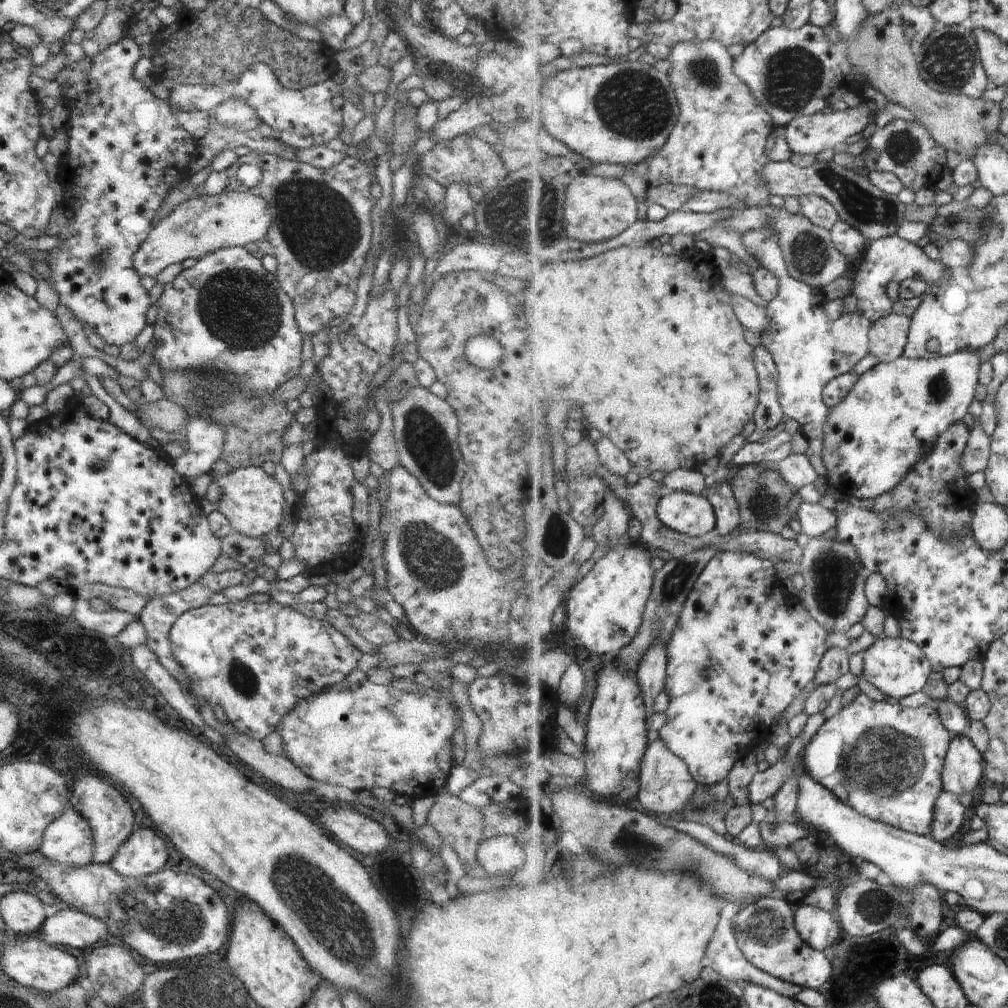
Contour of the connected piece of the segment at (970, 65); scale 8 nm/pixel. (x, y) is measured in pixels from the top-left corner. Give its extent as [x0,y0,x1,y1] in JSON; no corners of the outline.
[917,24,993,99]

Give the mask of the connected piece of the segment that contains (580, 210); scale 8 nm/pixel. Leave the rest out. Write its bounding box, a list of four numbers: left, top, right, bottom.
[565,172,642,244]

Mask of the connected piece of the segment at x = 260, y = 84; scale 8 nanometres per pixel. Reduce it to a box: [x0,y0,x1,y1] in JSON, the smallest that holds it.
[170,62,346,150]

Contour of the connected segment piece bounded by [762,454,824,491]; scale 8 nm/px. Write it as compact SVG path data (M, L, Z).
M794 454L782 461L766 463L764 467L782 474L796 491L807 485L817 485L824 478L807 454Z

